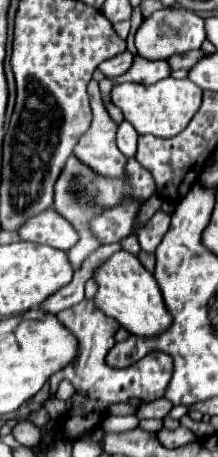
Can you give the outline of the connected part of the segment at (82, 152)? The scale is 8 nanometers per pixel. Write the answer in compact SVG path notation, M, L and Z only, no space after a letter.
M97 81L89 83L89 101L93 109L93 121L91 127L81 135L73 153L83 163L93 165L95 171L107 177L121 177L127 157L115 145L117 123L111 119L103 105Z

